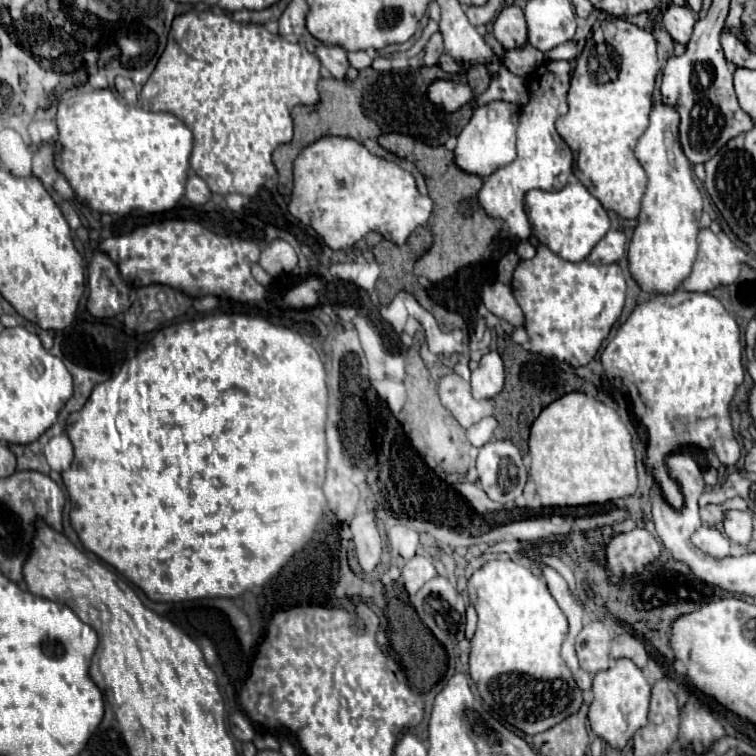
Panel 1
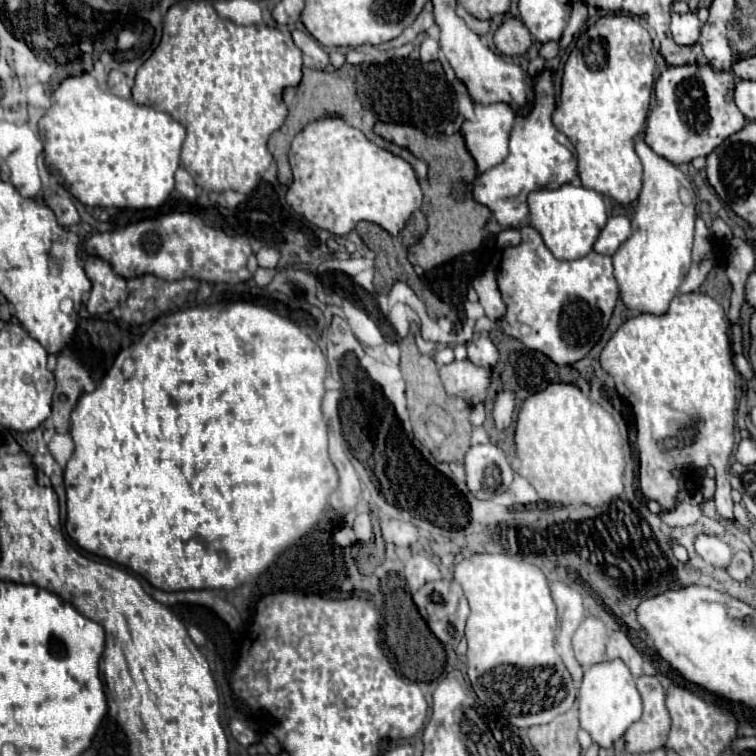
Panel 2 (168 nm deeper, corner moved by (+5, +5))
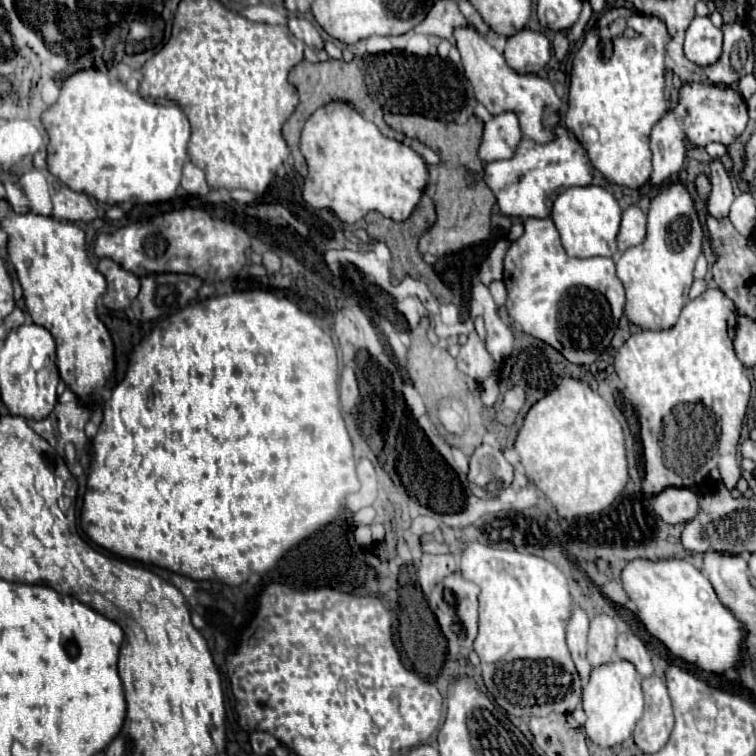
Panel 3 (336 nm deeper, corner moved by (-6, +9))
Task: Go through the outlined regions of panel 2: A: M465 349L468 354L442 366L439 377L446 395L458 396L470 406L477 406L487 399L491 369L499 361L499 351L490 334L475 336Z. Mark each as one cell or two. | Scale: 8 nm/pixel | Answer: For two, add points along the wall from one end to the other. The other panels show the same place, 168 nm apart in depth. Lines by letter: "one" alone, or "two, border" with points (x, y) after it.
A: two, border (464, 357), (476, 365), (490, 369)

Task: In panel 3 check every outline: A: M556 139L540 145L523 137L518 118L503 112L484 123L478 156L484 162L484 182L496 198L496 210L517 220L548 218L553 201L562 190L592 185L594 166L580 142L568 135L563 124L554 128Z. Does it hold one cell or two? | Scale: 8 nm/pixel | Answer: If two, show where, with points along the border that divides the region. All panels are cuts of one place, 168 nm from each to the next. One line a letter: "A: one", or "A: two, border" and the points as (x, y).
A: two, border (523, 137), (517, 144), (511, 157), (489, 161), (484, 165)

